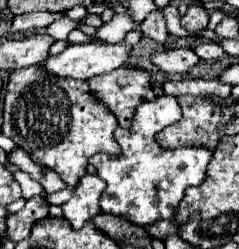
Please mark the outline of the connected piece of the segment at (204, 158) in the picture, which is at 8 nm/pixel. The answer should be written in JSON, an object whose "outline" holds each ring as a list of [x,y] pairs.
{"outline":[[[161,95],[155,101],[143,103],[135,111],[131,129],[115,129],[115,139],[121,145],[121,157],[93,155],[91,165],[97,167],[97,175],[105,179],[105,195],[101,199],[101,209],[111,215],[121,215],[137,225],[151,225],[159,219],[173,219],[179,203],[189,185],[201,185],[207,177],[207,165],[211,161],[211,151],[205,147],[181,147],[181,149],[161,149],[155,143],[155,133],[163,127],[181,119],[181,109],[175,97]]]}

